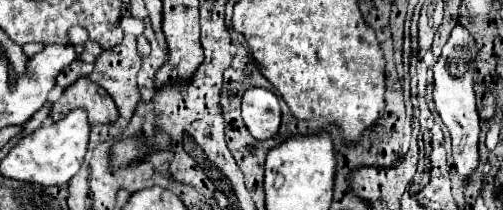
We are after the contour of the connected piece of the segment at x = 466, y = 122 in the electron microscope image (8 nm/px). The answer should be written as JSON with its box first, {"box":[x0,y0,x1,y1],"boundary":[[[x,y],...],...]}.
{"box":[434,24,480,178],"boundary":[[[456,24],[452,30],[446,46],[442,48],[442,56],[434,66],[434,104],[440,112],[444,126],[452,138],[452,156],[458,174],[464,178],[474,172],[478,166],[478,134],[480,134],[480,116],[476,108],[476,94],[474,94],[474,64],[476,64],[476,42],[472,34],[462,26]]]}

